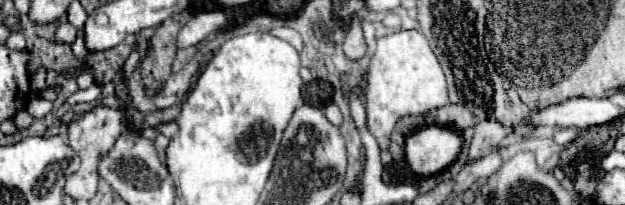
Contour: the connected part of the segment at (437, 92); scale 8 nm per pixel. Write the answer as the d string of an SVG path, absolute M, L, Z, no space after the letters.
M405 30L379 38L377 50L367 68L365 110L369 132L377 138L381 150L389 150L389 138L399 118L409 114L425 114L447 104L449 96L445 74L421 32Z

